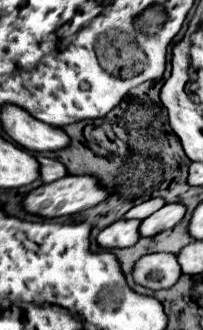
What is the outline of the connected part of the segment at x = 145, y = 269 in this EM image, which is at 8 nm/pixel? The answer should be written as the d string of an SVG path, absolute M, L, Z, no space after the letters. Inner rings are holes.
M170 252L148 254L134 266L134 280L150 290L170 288L180 276L182 268L178 264L178 258Z

